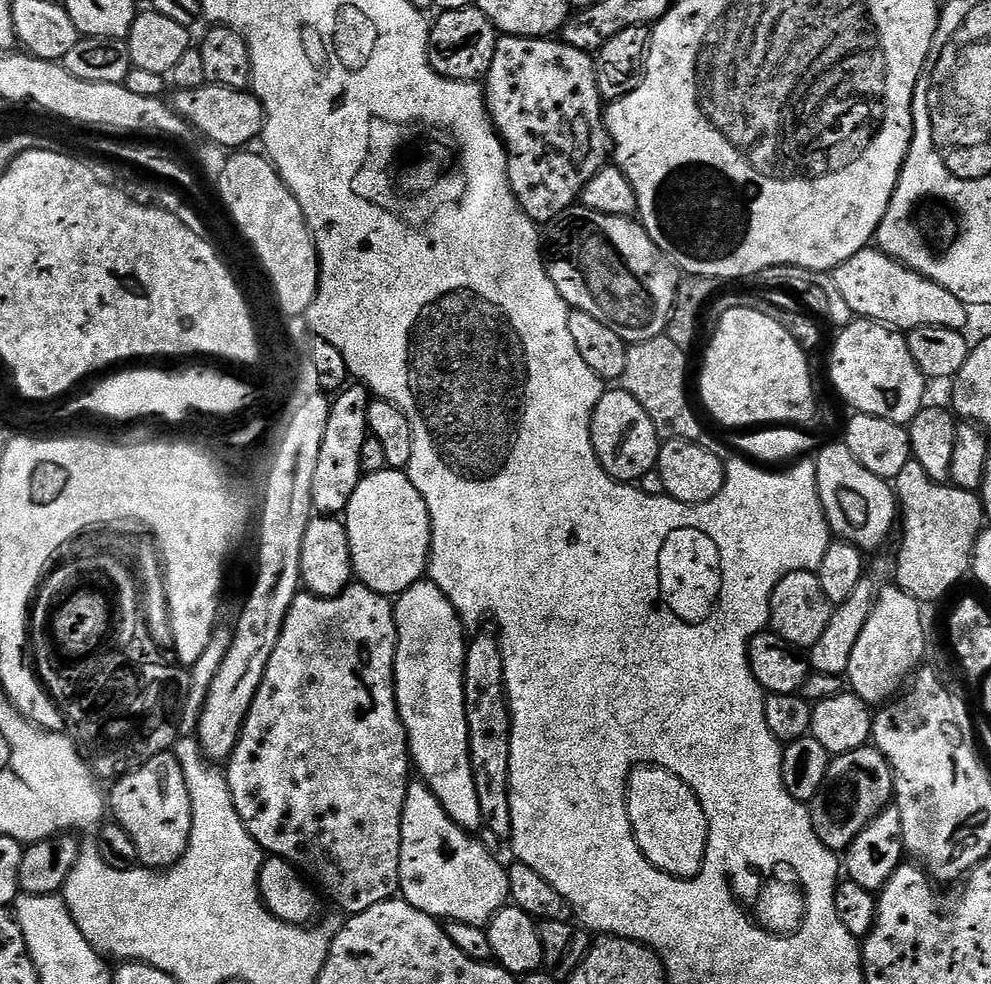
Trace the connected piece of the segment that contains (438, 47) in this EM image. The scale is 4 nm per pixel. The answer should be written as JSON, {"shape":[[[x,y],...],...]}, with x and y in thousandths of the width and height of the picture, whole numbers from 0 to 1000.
{"shape":[[[479,6],[444,12],[441,17],[440,21],[435,21],[432,34],[432,58],[436,70],[451,81],[487,82],[501,54],[503,29],[497,26],[496,19]]]}

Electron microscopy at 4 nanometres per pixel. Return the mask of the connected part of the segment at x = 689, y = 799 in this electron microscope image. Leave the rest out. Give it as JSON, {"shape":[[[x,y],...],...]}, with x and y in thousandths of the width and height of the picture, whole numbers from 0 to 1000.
{"shape":[[[668,780],[656,784],[650,791],[650,807],[664,809],[654,815],[654,825],[638,827],[635,834],[642,858],[651,872],[667,886],[683,893],[701,893],[709,882],[714,862],[715,833],[702,805],[679,785]]]}

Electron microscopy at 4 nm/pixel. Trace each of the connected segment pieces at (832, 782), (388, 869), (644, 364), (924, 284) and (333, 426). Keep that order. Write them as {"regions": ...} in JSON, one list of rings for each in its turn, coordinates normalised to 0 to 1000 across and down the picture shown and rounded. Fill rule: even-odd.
{"regions":[[[[883,758],[858,762],[836,777],[831,803],[818,814],[817,824],[825,852],[839,866],[851,867],[881,831],[901,816],[904,791],[898,774]]],[[[362,591],[352,593],[351,599],[340,606],[302,604],[289,624],[281,654],[276,658],[267,687],[247,730],[242,752],[228,776],[230,802],[236,811],[240,831],[244,831],[248,843],[267,867],[302,882],[326,910],[328,907],[341,922],[348,923],[348,928],[368,927],[373,925],[373,921],[381,921],[381,917],[397,914],[404,905],[404,853],[406,823],[414,796],[412,780],[414,785],[412,747],[400,716],[400,619],[397,611],[393,607],[382,606]]],[[[673,339],[661,341],[647,350],[639,350],[632,360],[632,376],[628,385],[628,393],[644,409],[648,409],[648,417],[656,421],[662,430],[663,439],[674,445],[683,447],[698,447],[707,451],[716,461],[725,461],[731,465],[736,462],[735,455],[723,447],[710,443],[710,435],[694,408],[694,365],[695,359],[690,358]]],[[[884,250],[866,254],[862,262],[854,262],[839,277],[838,289],[845,293],[864,323],[883,325],[905,335],[930,331],[951,331],[964,337],[976,334],[978,310]]],[[[351,392],[334,408],[329,442],[325,444],[324,460],[317,479],[315,515],[324,524],[342,525],[351,516],[353,506],[363,493],[365,481],[365,449],[371,444],[371,412],[373,399],[366,392]]]]}

